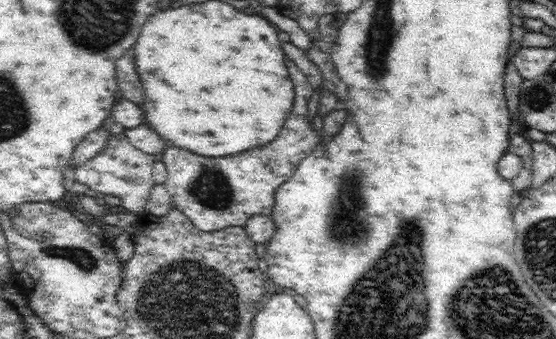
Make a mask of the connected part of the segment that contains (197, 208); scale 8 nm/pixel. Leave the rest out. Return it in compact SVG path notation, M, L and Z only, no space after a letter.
M287 61L287 69L295 85L295 105L281 133L269 145L229 157L205 157L171 145L164 147L162 161L167 171L164 186L175 208L183 212L197 229L211 232L229 226L245 227L251 217L271 216L275 190L293 175L302 159L323 144L324 135L312 132L307 118L307 101L314 91L313 86L293 61Z

